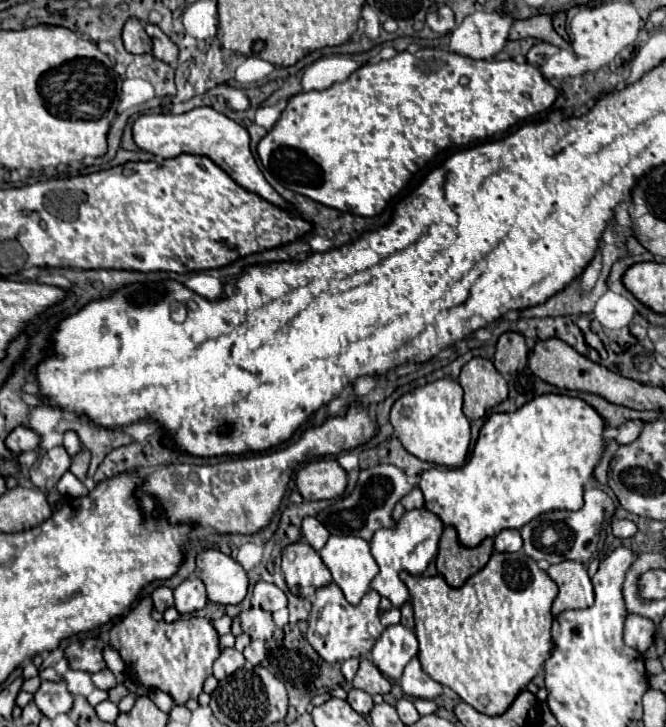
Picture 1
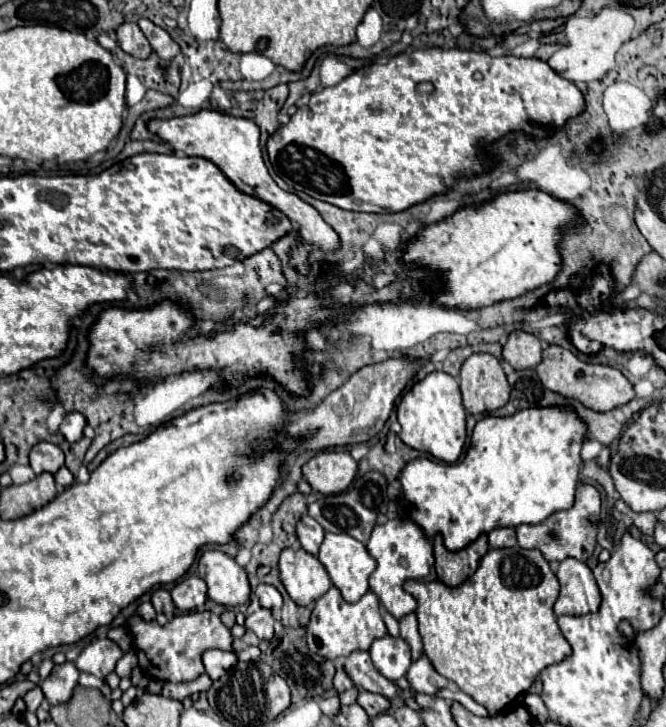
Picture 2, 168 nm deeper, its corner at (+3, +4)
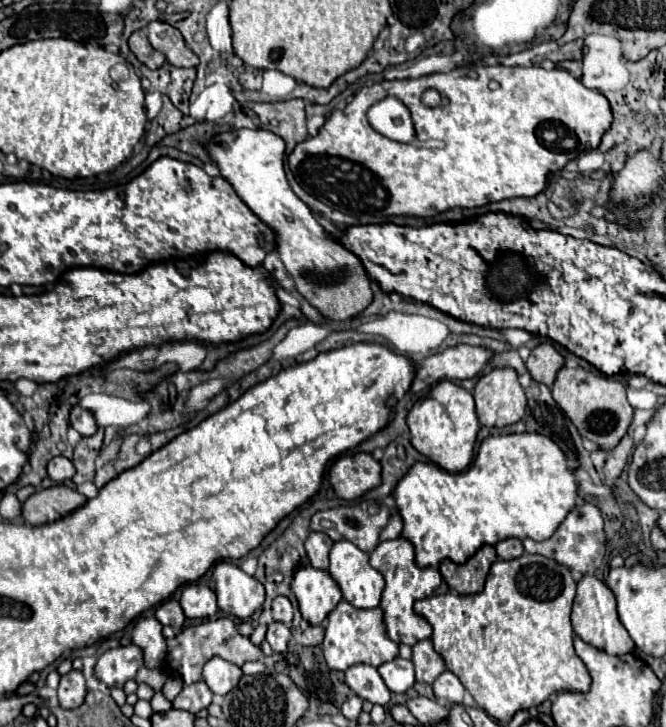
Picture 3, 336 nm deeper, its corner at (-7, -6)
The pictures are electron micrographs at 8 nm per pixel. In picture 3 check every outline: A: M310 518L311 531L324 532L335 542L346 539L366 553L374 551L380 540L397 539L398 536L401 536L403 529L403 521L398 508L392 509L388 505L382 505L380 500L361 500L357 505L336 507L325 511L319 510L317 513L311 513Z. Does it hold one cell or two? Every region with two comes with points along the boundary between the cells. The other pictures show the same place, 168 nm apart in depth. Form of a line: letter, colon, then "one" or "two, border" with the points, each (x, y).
A: two, border (392, 509), (386, 524), (380, 531), (380, 539)

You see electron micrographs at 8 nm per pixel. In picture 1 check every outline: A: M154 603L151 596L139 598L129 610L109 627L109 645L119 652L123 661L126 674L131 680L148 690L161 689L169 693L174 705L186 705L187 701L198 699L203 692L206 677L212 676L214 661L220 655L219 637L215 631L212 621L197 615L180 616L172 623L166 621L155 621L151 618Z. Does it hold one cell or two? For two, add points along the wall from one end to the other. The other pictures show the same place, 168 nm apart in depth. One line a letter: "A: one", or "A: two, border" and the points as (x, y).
A: one

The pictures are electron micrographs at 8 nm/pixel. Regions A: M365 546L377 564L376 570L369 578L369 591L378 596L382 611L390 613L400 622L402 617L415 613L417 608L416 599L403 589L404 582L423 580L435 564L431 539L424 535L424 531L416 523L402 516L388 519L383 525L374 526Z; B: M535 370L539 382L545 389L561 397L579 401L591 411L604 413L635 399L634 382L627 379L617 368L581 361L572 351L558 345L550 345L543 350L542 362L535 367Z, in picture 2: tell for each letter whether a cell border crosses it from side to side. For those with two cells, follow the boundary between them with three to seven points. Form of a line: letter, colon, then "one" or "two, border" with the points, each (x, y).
A: one
B: one

